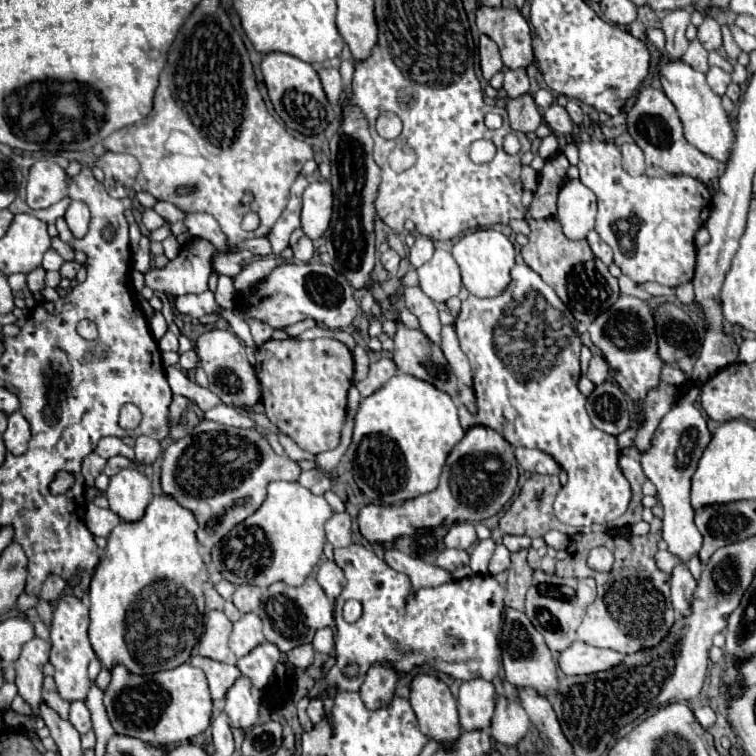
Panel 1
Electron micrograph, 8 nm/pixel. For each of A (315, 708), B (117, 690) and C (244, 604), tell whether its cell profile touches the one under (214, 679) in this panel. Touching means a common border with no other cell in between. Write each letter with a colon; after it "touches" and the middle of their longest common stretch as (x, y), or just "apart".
A: apart
B: touches (205, 679)
C: apart

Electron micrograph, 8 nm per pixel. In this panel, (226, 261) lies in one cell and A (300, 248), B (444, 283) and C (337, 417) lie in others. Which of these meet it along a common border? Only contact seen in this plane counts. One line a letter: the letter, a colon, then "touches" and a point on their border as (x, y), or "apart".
A: apart
B: apart
C: apart

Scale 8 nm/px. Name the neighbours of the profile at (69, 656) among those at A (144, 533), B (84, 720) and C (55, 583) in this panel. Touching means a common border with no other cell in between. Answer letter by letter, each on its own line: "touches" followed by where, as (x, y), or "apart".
A: touches (87, 632)
B: touches (78, 700)
C: touches (59, 598)

